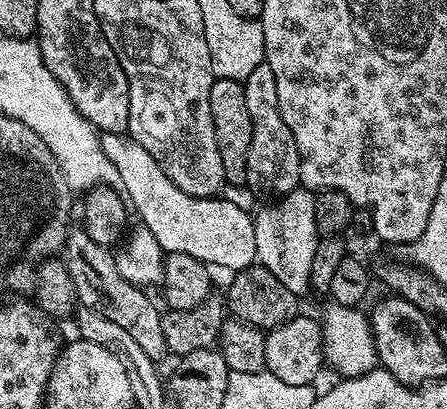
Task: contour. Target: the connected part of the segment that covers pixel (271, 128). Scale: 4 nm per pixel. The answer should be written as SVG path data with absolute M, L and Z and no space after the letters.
M266 61L260 62L250 76L243 81L246 92L246 109L250 111L250 152L246 152L247 185L261 190L264 194L283 196L300 186L300 157L298 144L294 144L294 136L290 128L286 128L286 120L282 120L282 112L278 108L278 88L274 84L274 72Z

